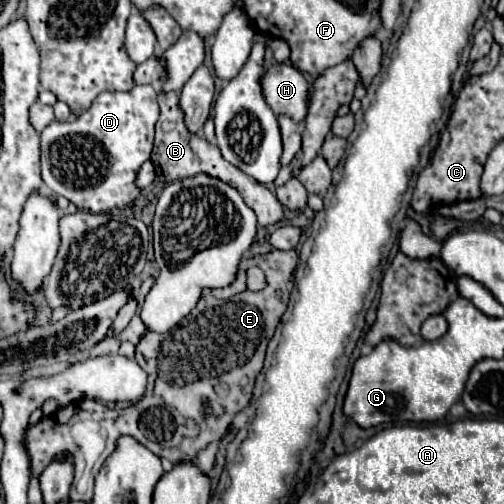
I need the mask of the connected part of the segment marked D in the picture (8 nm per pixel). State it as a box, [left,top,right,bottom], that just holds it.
[40,86,158,214]

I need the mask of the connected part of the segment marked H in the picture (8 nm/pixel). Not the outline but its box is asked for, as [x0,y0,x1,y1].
[262,64,310,122]

